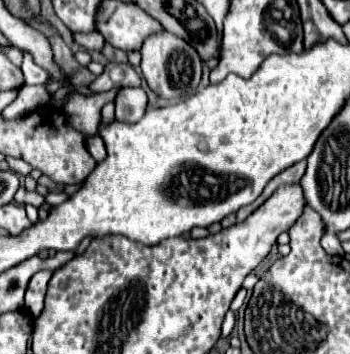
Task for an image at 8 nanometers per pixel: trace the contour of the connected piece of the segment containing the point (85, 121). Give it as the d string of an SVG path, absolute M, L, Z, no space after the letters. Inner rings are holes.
M116 90L94 94L94 96L82 96L82 94L70 92L68 96L70 96L70 100L64 106L66 118L68 118L68 122L72 122L72 126L76 126L76 130L86 134L86 138L88 138L88 136L96 134L96 126L100 124L100 110L106 102L114 100Z

